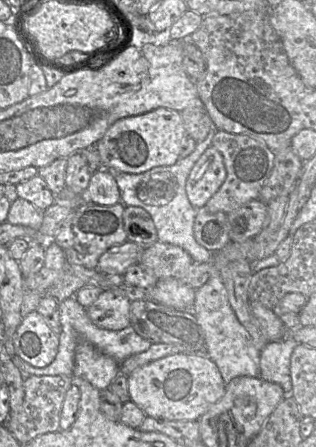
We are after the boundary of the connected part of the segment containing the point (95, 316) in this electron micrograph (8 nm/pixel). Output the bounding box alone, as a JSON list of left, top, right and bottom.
[86,290,131,331]

